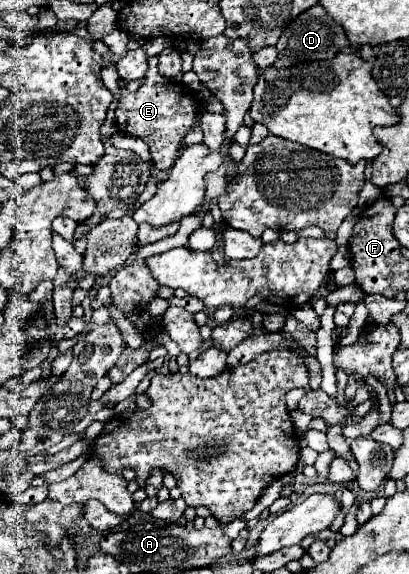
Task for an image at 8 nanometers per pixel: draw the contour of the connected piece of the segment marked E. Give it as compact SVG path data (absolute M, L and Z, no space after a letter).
M148 57L148 71L144 77L144 85L136 93L130 93L126 87L122 89L122 103L118 105L116 111L116 125L120 133L140 137L150 149L154 167L168 171L176 161L176 151L180 141L194 123L196 111L200 107L200 99L194 91L190 91L182 83L174 85L170 81L164 81L156 65L158 65L158 57Z

